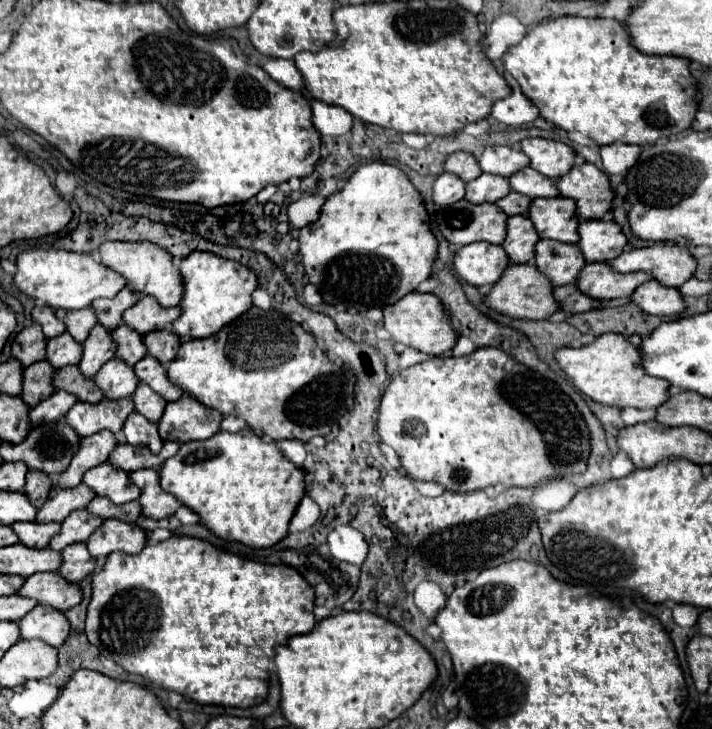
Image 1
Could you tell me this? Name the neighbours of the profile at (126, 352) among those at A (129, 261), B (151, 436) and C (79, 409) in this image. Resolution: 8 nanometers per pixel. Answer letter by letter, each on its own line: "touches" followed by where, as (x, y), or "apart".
A: apart
B: apart
C: apart

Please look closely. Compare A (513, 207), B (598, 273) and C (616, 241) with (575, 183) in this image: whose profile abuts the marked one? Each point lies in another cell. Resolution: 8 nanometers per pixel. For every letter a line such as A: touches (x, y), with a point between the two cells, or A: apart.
A: apart
B: apart
C: touches (591, 219)

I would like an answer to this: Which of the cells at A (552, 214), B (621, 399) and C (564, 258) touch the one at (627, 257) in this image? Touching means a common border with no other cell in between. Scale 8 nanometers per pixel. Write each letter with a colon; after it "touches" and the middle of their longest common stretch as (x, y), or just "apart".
A: apart
B: apart
C: apart

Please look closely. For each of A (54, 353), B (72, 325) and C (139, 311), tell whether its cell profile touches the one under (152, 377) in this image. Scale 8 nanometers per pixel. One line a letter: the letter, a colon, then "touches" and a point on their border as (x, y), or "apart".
A: apart
B: apart
C: apart

